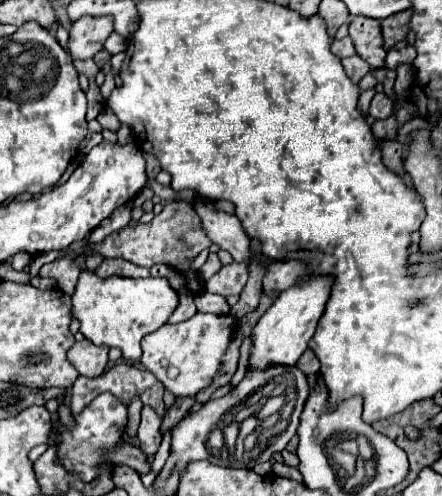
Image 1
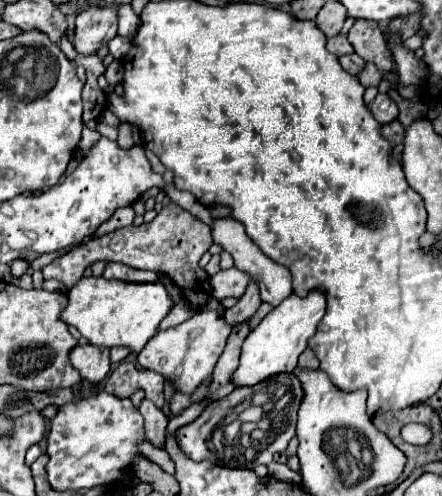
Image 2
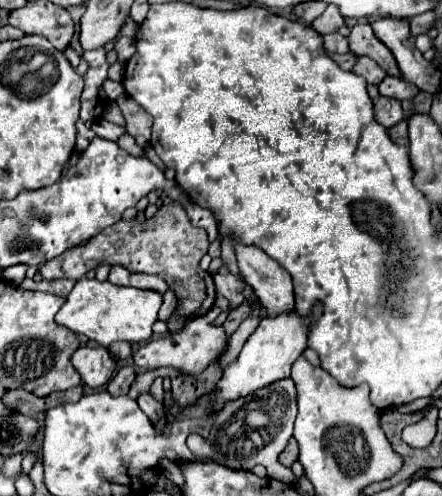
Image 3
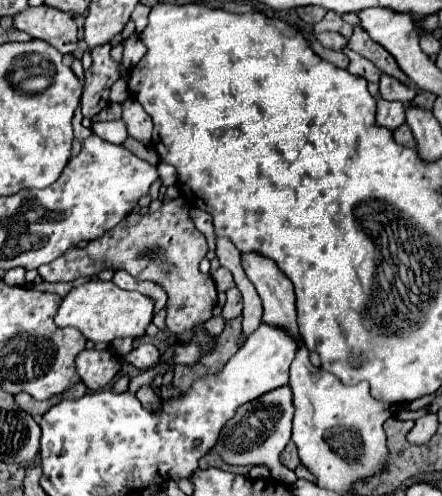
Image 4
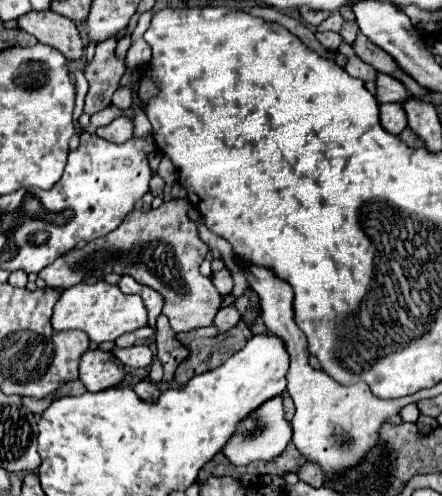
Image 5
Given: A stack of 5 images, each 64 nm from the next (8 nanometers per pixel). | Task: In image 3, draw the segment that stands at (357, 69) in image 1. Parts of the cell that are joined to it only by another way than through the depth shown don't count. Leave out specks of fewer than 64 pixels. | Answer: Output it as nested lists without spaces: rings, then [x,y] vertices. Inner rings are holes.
[[[348,52],[348,54],[330,54],[330,58],[332,58],[342,70],[352,70],[354,60],[356,60],[352,52]]]

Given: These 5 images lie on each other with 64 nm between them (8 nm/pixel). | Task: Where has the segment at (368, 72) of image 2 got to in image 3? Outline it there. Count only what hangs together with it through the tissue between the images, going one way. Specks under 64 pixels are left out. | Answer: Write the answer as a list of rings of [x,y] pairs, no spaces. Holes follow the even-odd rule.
[[[356,56],[356,64],[354,64],[352,72],[364,76],[364,78],[368,80],[368,84],[380,84],[382,78],[386,76],[386,74],[382,72],[382,68],[380,68],[374,60],[370,60],[370,58],[366,58],[366,56]]]

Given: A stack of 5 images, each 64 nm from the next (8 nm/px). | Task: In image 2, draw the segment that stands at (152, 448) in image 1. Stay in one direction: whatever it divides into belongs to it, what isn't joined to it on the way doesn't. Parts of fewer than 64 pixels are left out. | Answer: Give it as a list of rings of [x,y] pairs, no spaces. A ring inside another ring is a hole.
[[[142,400],[140,404],[140,412],[144,416],[144,422],[146,422],[146,436],[148,440],[154,444],[154,446],[160,446],[164,444],[164,432],[166,432],[166,424],[168,424],[168,416],[156,406],[152,404],[150,400]]]

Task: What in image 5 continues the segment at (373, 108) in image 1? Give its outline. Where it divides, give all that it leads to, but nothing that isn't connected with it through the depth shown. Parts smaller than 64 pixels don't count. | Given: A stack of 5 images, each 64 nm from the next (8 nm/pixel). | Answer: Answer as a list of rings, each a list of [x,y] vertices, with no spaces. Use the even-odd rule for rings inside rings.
[[[382,104],[380,106],[380,122],[384,130],[392,134],[400,134],[408,124],[406,124],[406,112],[402,110],[400,104]]]

